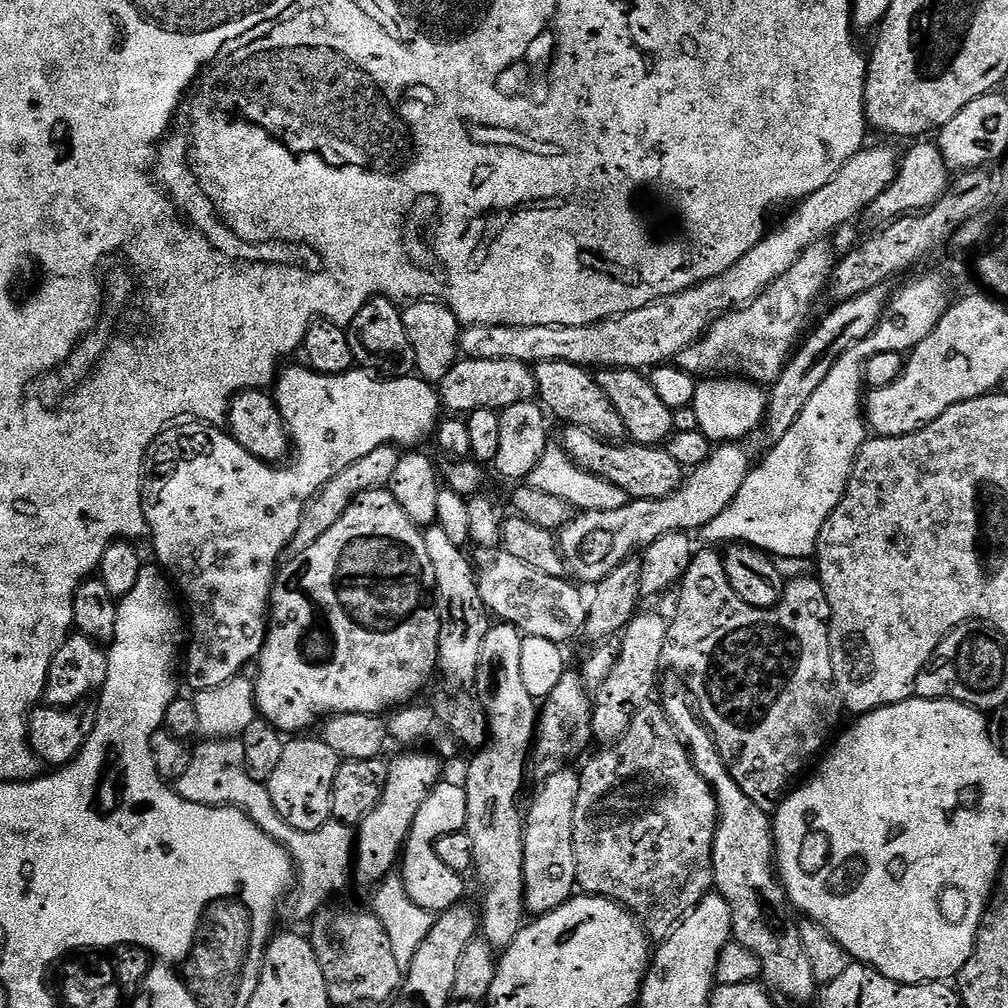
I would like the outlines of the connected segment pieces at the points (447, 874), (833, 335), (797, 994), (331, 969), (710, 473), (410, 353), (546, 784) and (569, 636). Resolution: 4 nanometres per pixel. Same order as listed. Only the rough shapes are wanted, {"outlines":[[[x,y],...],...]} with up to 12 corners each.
{"outlines":[[[459,783],[437,784],[408,831],[406,894],[439,914],[461,903],[461,873],[437,857],[467,827]],[[888,284],[839,301],[771,385],[769,441],[786,438],[834,362],[876,329]],[[693,701],[662,707],[716,794],[712,883],[763,983],[817,995],[773,821],[738,782]],[[325,905],[308,939],[329,1001],[391,1001],[404,970],[373,911]],[[713,447],[680,488],[558,532],[565,569],[595,586],[662,534],[695,533],[742,490],[754,459]],[[374,296],[347,325],[353,361],[384,378],[416,372],[401,309]],[[579,773],[548,775],[525,813],[525,911],[544,915],[577,887]],[[509,552],[478,572],[497,621],[561,646],[584,632],[575,583]]]}

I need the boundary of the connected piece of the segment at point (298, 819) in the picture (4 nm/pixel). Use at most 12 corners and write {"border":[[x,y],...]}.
{"border":[[323,738],[285,739],[266,787],[276,815],[332,820],[342,761]]}

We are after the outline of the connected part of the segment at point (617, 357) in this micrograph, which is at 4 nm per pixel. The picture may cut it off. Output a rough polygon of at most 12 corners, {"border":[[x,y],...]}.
{"border":[[865,147],[730,270],[586,326],[469,324],[470,360],[651,370],[867,213],[900,154]]}

